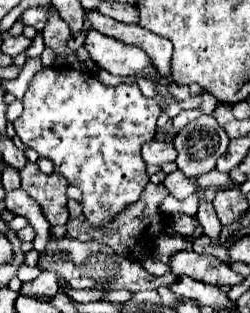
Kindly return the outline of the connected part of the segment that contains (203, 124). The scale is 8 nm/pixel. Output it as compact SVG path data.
M198 116L194 120L194 130L180 130L174 138L178 148L176 164L186 176L198 176L210 172L216 160L228 152L230 138L220 128L214 116Z

